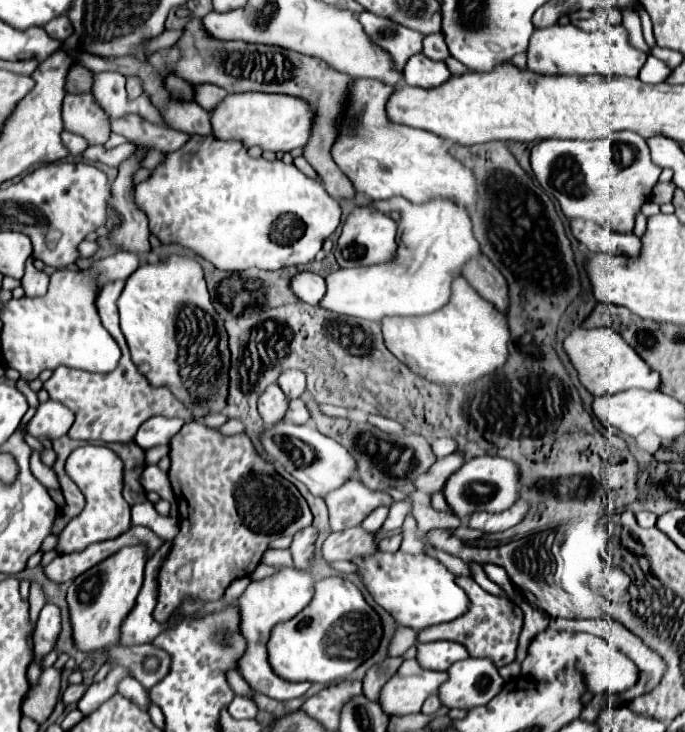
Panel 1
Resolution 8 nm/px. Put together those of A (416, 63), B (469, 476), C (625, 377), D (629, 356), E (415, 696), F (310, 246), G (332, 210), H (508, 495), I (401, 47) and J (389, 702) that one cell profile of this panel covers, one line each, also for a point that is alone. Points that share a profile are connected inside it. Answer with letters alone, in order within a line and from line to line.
A
B H
C D
E J
F G
I

